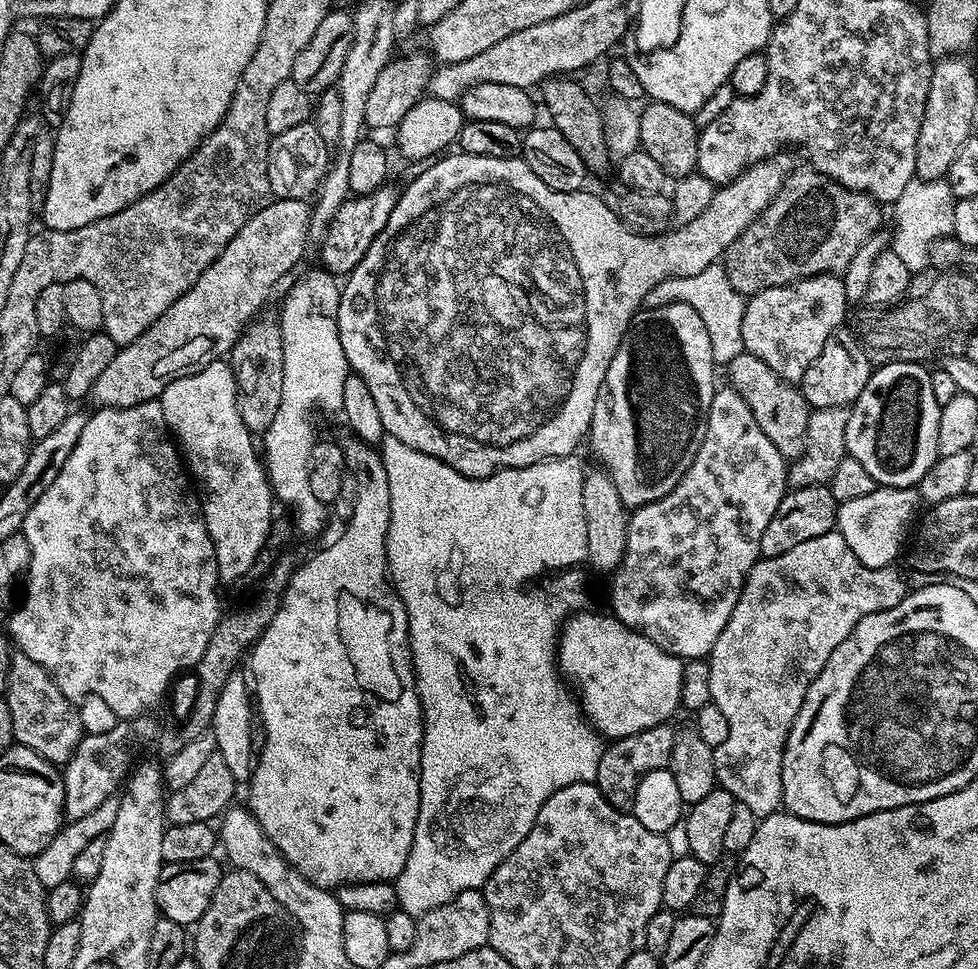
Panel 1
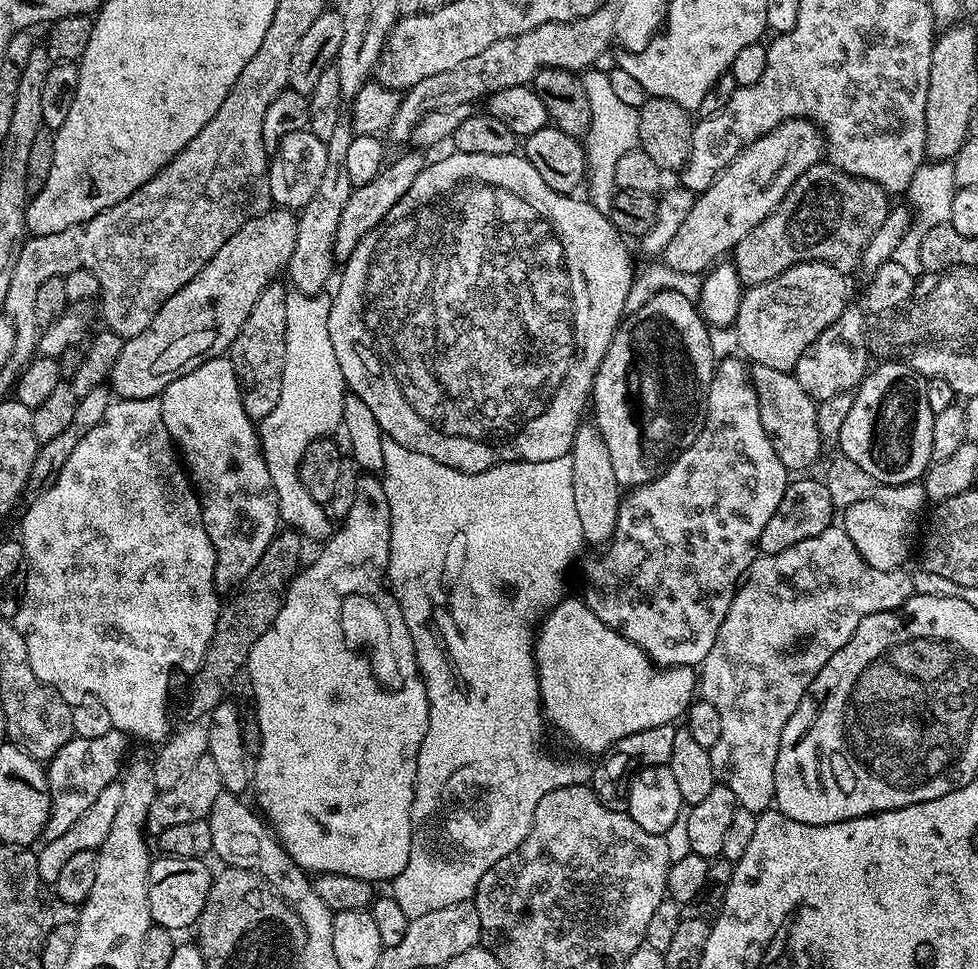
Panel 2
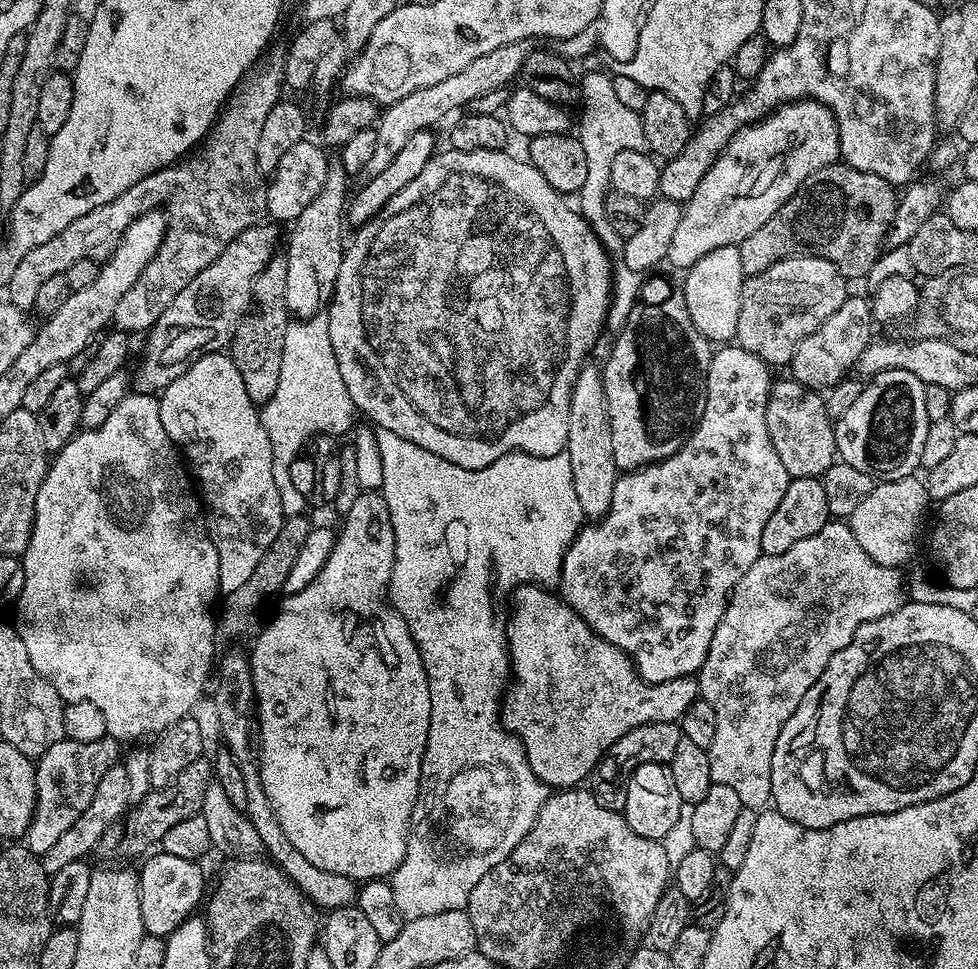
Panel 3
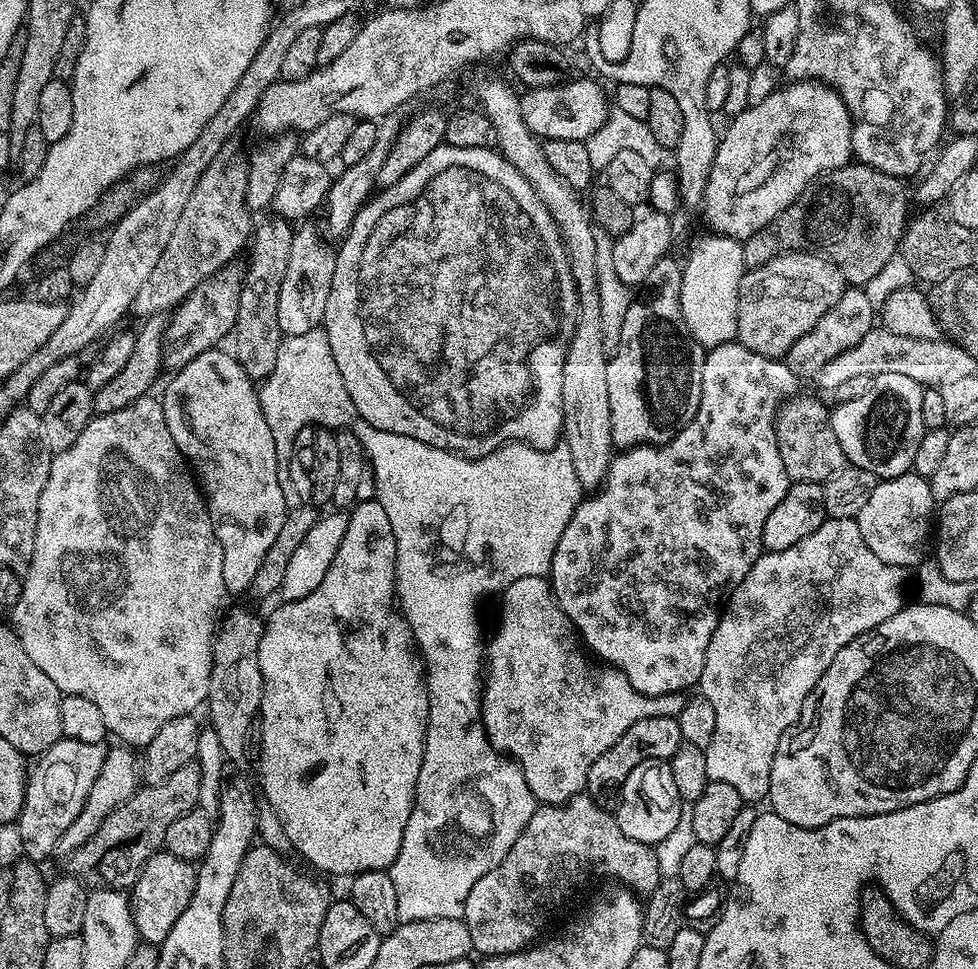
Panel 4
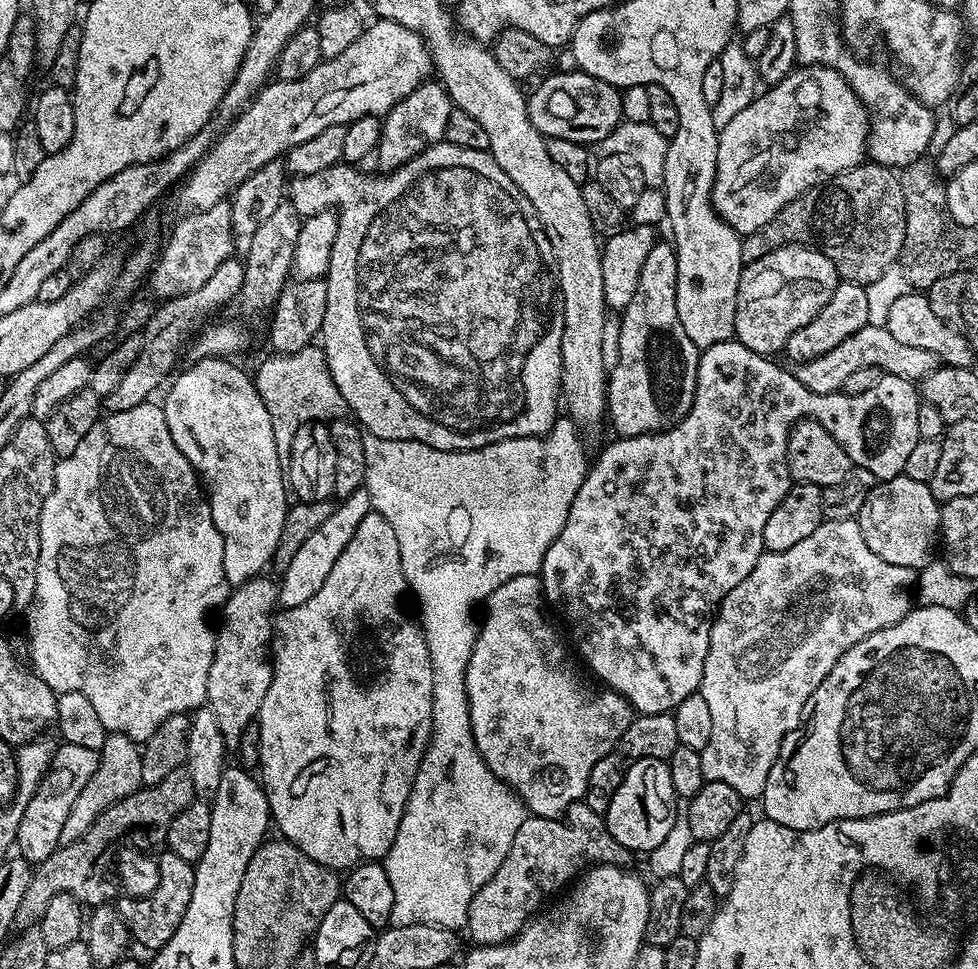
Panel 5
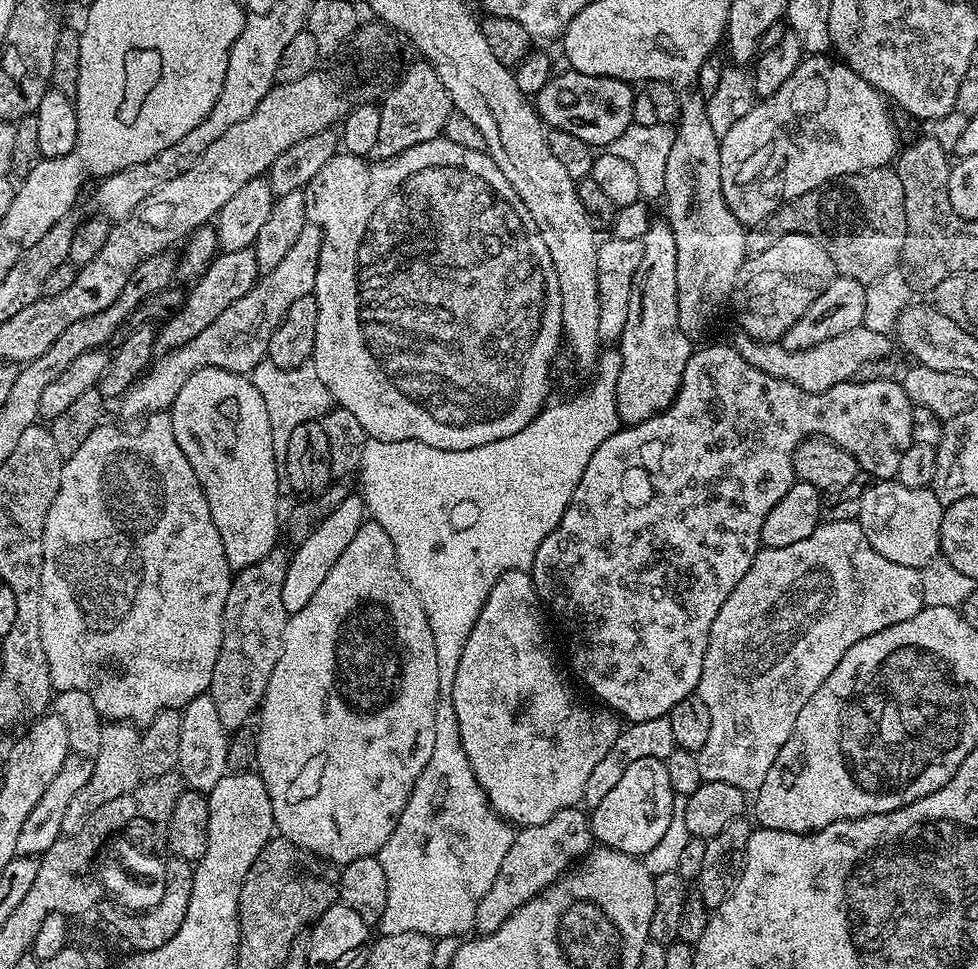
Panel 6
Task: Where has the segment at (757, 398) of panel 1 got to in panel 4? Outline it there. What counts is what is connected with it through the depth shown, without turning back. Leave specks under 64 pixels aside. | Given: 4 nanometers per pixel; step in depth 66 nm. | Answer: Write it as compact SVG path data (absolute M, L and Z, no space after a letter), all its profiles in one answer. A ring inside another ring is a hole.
M797 394L787 397L776 412L776 437L782 466L786 466L789 481L801 484L823 484L830 474L838 474L846 466L842 442L834 434L829 405L812 396Z

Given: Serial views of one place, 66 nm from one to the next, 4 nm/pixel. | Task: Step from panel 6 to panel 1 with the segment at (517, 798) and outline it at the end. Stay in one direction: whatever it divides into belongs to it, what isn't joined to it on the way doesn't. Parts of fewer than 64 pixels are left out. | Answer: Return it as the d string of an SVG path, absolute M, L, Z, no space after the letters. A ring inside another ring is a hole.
M581 610L564 622L562 635L558 640L555 661L559 671L580 687L578 703L585 720L609 741L621 740L630 734L650 730L659 724L667 724L676 710L681 707L680 695L684 676L685 661L652 644L641 632L626 627L611 614Z

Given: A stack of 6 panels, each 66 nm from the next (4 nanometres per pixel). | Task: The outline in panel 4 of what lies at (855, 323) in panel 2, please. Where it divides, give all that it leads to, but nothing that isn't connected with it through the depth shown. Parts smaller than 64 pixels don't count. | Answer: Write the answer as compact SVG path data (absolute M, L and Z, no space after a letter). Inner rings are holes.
M845 287L838 302L834 302L834 306L830 310L826 310L826 314L822 314L822 318L818 318L818 322L814 322L814 326L810 326L810 330L806 330L806 334L802 334L802 338L798 338L798 342L794 342L794 346L790 346L790 350L782 359L796 377L815 377L816 372L822 370L822 366L826 366L826 362L838 358L838 354L842 354L842 350L850 350L850 346L862 342L862 338L872 331L877 320L877 305L872 304L870 298L866 298L863 287Z

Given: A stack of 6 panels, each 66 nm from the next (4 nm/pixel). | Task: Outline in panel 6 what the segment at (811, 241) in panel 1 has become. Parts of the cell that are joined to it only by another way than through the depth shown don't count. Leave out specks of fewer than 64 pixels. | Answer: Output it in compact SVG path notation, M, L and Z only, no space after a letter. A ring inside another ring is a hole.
M895 167L855 172L787 200L762 223L747 229L748 256L770 250L770 246L774 246L778 238L786 238L786 234L812 236L814 242L830 254L839 275L865 286L873 284L882 274L893 271L900 264L902 246L906 242L904 187Z

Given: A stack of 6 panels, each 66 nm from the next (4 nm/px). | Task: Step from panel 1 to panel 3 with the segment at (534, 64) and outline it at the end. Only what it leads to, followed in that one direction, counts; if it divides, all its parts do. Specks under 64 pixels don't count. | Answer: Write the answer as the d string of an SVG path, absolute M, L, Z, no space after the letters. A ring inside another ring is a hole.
M524 42L498 46L498 50L490 50L490 54L482 54L482 58L474 58L474 62L469 62L463 70L458 70L458 74L450 74L450 78L445 78L442 82L434 82L434 86L422 86L414 90L414 94L406 94L406 98L387 105L379 113L374 125L376 134L374 155L360 171L359 179L366 181L376 177L377 174L382 174L382 170L386 170L386 166L390 166L394 158L398 158L402 146L406 146L406 141L414 133L431 129L433 127L431 124L438 123L447 112L459 113L474 98L499 88L508 88L511 80L520 76L520 67L529 55L529 45Z

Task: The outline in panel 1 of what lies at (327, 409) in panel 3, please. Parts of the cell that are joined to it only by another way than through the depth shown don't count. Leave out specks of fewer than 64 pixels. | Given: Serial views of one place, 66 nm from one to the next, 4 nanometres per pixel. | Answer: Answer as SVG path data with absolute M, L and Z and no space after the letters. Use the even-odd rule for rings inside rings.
M317 268L295 282L282 304L280 316L278 315L283 342L282 399L277 416L262 434L262 454L275 499L295 511L293 527L296 526L297 530L306 536L320 533L326 526L328 516L330 520L329 507L319 502L309 487L310 453L316 441L311 416L315 409L334 413L340 411L343 387L351 373L351 368L346 362L345 350L338 336L337 314L340 289L337 279L331 273Z

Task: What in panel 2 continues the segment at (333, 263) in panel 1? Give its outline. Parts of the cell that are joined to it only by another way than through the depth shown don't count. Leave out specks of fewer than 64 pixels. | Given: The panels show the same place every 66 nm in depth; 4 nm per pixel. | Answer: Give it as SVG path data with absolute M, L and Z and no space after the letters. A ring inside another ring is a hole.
M411 151L406 153L401 160L394 161L393 164L391 161L376 175L374 182L353 188L350 199L346 201L346 207L342 209L342 218L338 218L338 231L334 234L332 254L337 261L348 260L350 254L354 254L358 242L362 242L362 238L366 238L366 234L370 234L370 230L379 226L386 218L386 214L390 214L390 210L394 210L394 206L402 198L402 194L406 194L406 190L410 190L410 186L414 186L414 178L418 178L418 174L426 167L426 159L424 160L423 151Z

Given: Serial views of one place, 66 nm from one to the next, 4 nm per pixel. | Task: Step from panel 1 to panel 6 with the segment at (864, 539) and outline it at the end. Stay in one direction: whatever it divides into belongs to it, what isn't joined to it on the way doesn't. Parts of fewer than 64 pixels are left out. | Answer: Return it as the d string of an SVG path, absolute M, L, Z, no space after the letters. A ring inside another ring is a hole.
M893 478L876 480L865 487L858 519L862 534L866 534L866 542L870 542L882 558L890 558L890 562L898 562L898 566L921 569L941 555L940 531L944 509L945 505L938 502L931 488L902 486Z

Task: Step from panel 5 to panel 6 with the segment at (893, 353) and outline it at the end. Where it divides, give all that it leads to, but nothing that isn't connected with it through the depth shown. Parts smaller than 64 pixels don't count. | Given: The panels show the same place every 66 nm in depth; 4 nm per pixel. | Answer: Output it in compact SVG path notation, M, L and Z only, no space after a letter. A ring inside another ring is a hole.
M858 327L846 330L846 334L838 334L838 338L829 338L826 342L818 342L818 346L810 346L810 350L786 350L778 342L756 340L753 336L737 335L734 347L746 362L766 374L779 380L790 382L807 392L825 392L839 384L855 381L859 368L866 362L887 360L893 355L894 340L889 333Z

